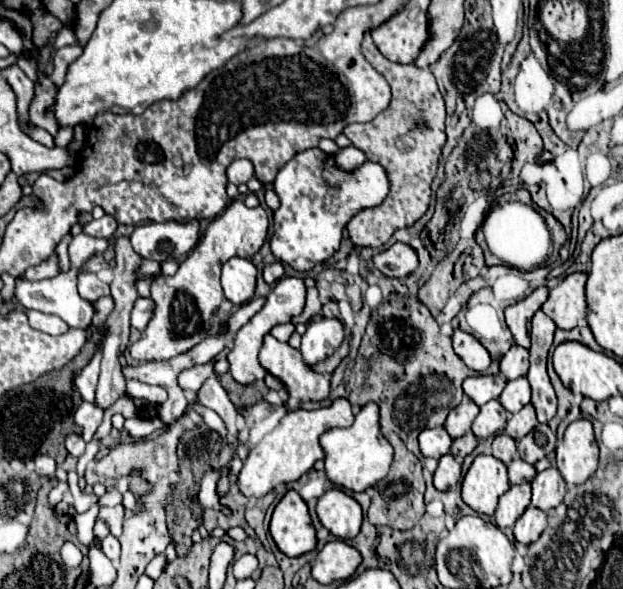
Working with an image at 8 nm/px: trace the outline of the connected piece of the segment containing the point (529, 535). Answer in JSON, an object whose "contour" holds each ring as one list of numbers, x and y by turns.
{"contour":[[529,506,525,510,525,514,515,522,513,534,515,534,517,542,521,542,521,544,533,544,541,536,541,532,545,528,547,528,547,514,541,512,539,508]]}

